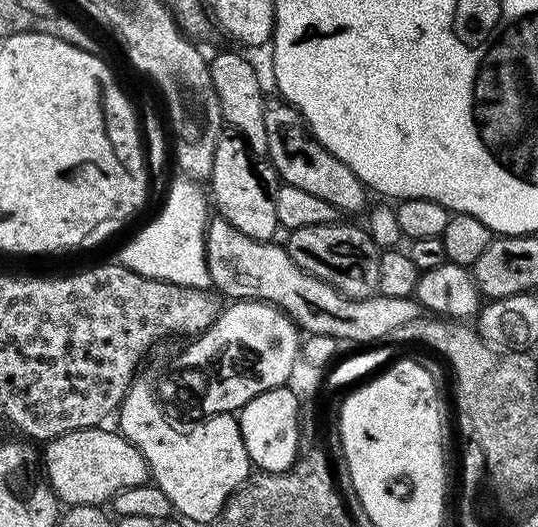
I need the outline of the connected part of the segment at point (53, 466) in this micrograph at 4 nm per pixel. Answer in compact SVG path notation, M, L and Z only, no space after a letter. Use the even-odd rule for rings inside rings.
M114 429L74 430L52 438L41 450L45 479L60 503L67 506L103 506L117 492L149 481L145 456Z

